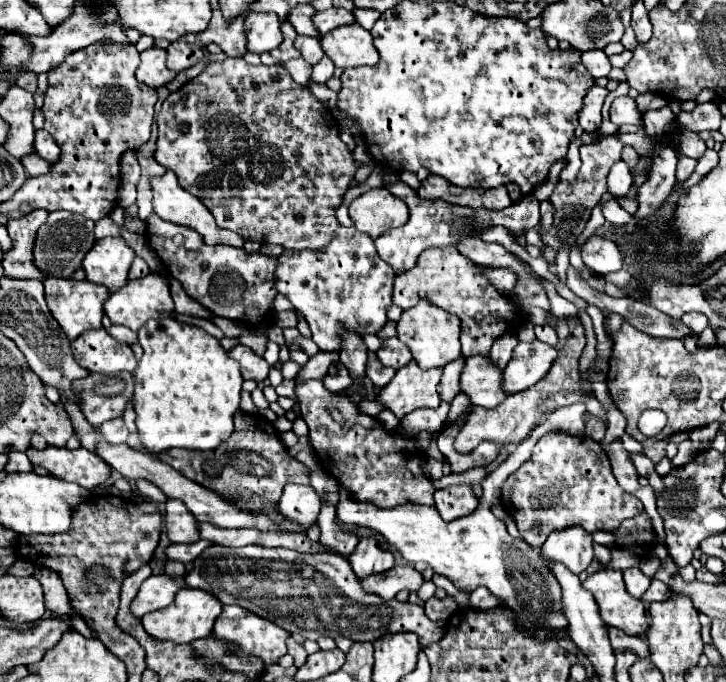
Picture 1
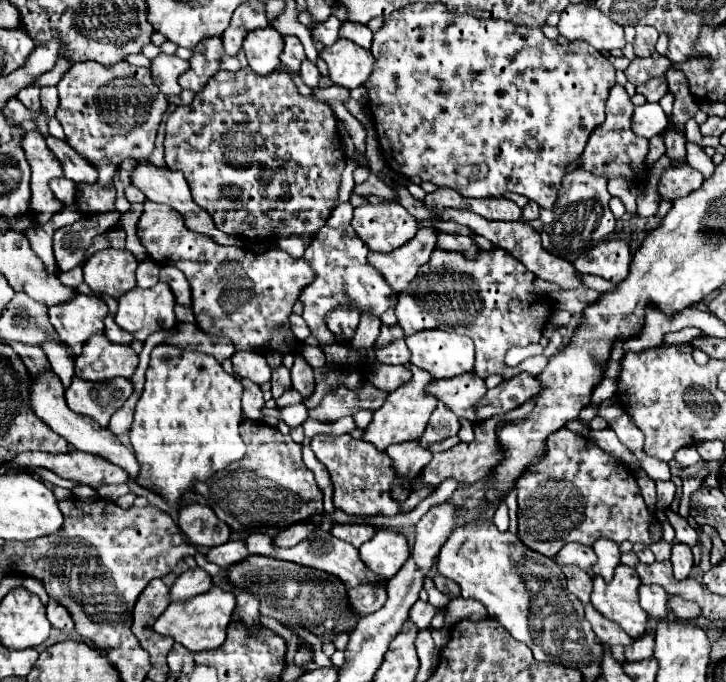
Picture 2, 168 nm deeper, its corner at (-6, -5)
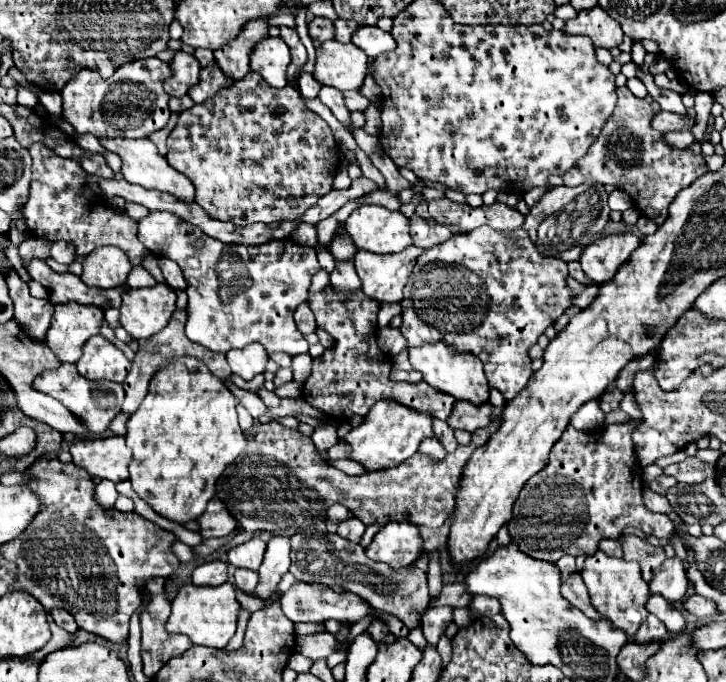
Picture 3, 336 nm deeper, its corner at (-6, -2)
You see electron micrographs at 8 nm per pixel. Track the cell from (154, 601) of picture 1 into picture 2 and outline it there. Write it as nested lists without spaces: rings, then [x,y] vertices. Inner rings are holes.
[[[195,568],[195,570],[187,570],[181,576],[177,576],[173,586],[169,588],[169,596],[171,600],[189,600],[197,594],[211,590],[211,586],[213,586],[211,576],[205,570]]]

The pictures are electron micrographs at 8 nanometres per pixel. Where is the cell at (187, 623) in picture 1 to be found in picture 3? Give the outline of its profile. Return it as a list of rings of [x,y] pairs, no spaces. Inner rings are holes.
[[[223,583],[219,587],[183,585],[171,603],[171,617],[165,627],[169,633],[187,635],[195,645],[223,649],[235,635],[237,619],[239,619],[239,603],[235,597],[235,587],[231,583]]]

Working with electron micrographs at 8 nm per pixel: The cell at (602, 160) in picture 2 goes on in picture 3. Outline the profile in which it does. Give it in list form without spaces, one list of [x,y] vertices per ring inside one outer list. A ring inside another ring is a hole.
[[[617,87],[617,95],[617,107],[605,123],[605,129],[601,129],[601,137],[597,137],[597,141],[589,147],[589,153],[563,175],[563,183],[567,187],[575,187],[585,181],[603,185],[609,183],[625,191],[633,199],[637,211],[661,225],[667,217],[667,207],[677,193],[709,171],[705,157],[701,153],[695,155],[667,145],[663,133],[657,133],[651,127],[655,111],[645,99],[635,97],[627,87]]]

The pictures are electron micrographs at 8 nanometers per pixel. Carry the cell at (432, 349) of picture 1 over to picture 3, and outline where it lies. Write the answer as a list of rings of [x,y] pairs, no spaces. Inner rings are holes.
[[[439,341],[433,345],[421,345],[421,347],[409,349],[409,361],[411,361],[413,369],[423,373],[425,383],[429,383],[433,389],[437,389],[441,393],[449,393],[457,401],[469,401],[473,405],[483,405],[489,401],[491,387],[487,383],[479,357],[475,357],[471,353],[453,353],[449,349],[449,345]]]

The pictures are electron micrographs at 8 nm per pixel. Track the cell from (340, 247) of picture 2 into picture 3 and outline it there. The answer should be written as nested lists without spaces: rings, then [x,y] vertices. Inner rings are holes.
[[[341,235],[341,237],[335,237],[333,243],[331,243],[331,253],[337,261],[349,261],[355,257],[357,249],[353,245],[353,241],[349,239],[349,235]]]

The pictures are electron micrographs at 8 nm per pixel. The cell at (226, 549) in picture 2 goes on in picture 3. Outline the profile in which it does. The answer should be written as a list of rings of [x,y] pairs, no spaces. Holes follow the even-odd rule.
[[[255,537],[255,539],[251,539],[251,541],[243,543],[243,545],[233,547],[233,549],[227,553],[227,561],[229,561],[233,567],[245,567],[245,569],[257,571],[259,565],[261,565],[261,561],[263,561],[265,549],[267,549],[267,543]]]

